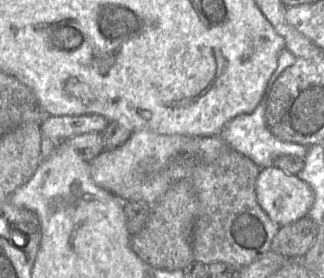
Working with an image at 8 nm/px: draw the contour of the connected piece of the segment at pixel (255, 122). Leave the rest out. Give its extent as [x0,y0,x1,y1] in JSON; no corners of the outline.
[220,49,308,168]

